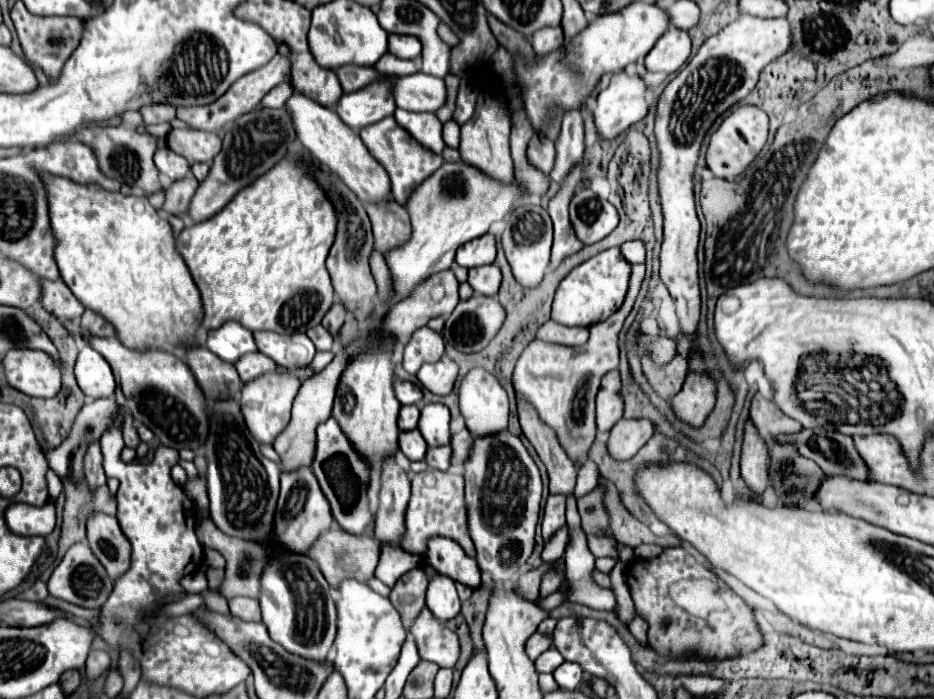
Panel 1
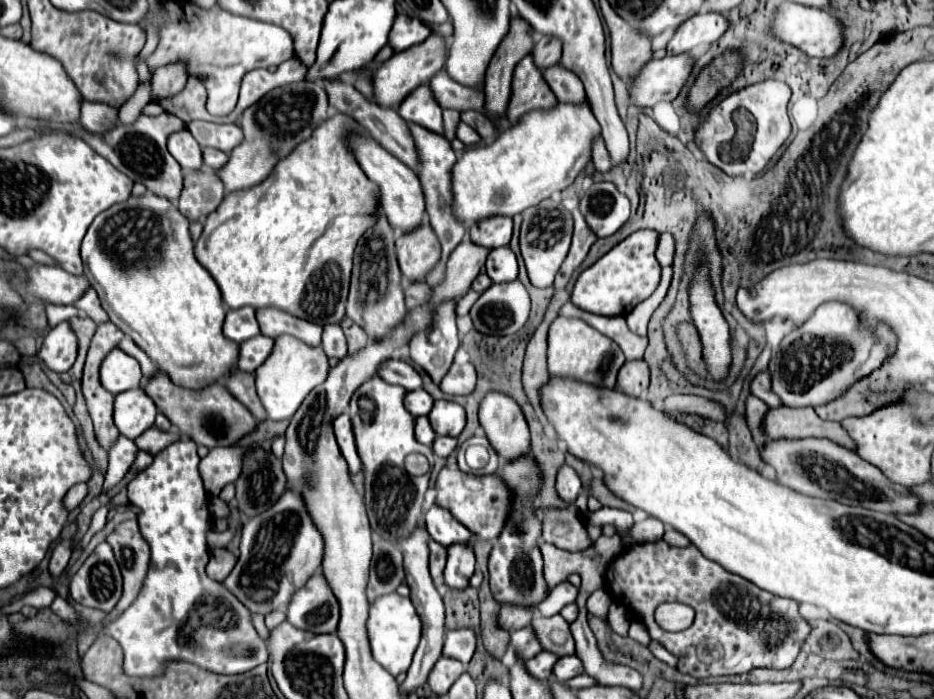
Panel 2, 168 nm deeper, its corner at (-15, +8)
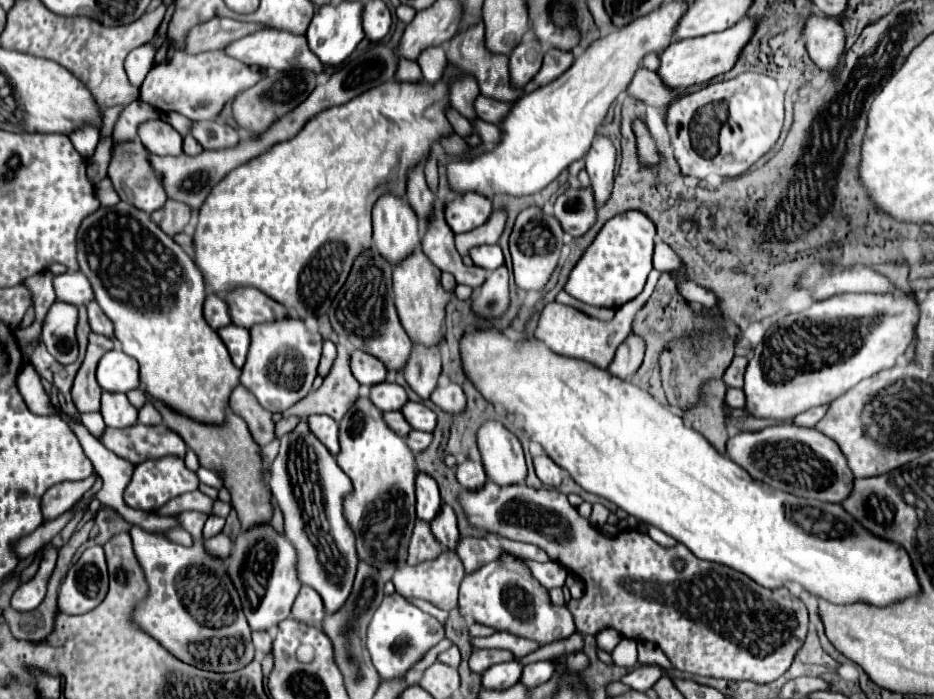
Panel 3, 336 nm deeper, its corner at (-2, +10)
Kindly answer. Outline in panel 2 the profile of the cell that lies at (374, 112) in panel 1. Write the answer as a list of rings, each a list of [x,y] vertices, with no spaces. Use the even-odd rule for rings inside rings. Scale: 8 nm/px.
[[[431,33],[425,43],[417,43],[405,51],[399,51],[397,55],[393,55],[389,61],[385,61],[373,77],[373,87],[375,87],[375,103],[383,105],[383,107],[391,107],[401,103],[409,91],[413,91],[415,87],[419,87],[421,83],[431,81],[431,77],[443,69],[445,65],[445,57],[447,57],[447,41],[443,35]]]

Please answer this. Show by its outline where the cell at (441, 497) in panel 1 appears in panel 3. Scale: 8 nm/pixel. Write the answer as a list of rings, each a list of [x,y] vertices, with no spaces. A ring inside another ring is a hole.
[[[486,481],[476,491],[462,489],[458,493],[458,503],[470,525],[512,541],[538,545],[552,557],[552,561],[564,565],[584,581],[584,597],[568,603],[578,631],[596,635],[600,629],[612,627],[624,637],[652,641],[666,653],[678,671],[716,679],[770,683],[790,667],[796,651],[806,639],[808,611],[798,597],[788,593],[788,589],[764,589],[734,569],[694,557],[682,543],[666,549],[636,529],[622,531],[616,537],[604,537],[596,527],[580,517],[576,507],[568,503],[566,495],[556,489],[532,489],[526,485],[502,487],[494,481]],[[676,557],[686,561],[682,573],[672,567]]]

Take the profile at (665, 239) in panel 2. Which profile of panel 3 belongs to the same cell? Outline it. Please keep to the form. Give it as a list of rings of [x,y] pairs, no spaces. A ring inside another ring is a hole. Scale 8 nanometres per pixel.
[[[658,241],[654,247],[654,269],[664,273],[678,267],[680,267],[680,259],[676,257],[676,253],[664,241]]]

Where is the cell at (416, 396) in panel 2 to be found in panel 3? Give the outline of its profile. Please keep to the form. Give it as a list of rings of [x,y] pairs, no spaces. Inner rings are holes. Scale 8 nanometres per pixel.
[[[384,381],[380,385],[372,385],[370,399],[382,411],[400,411],[402,405],[406,405],[408,395],[406,395],[404,387],[400,387],[398,383]]]

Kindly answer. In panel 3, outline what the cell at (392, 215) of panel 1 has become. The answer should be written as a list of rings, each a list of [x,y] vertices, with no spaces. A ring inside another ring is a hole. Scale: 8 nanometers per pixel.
[[[416,249],[414,253],[410,253],[400,263],[394,265],[392,279],[394,279],[394,303],[406,333],[414,341],[420,341],[424,345],[434,345],[434,341],[442,337],[444,307],[452,297],[440,285],[440,269],[428,261],[422,249]]]

